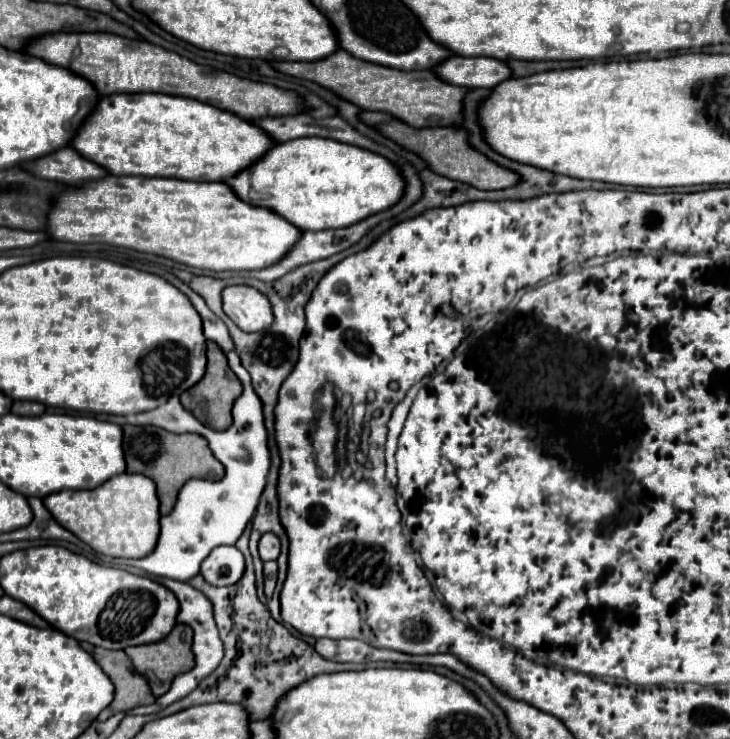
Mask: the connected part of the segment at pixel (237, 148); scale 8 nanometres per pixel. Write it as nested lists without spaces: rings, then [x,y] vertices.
[[[112,94],[102,96],[88,122],[84,122],[72,140],[84,158],[100,164],[114,176],[162,176],[196,182],[220,182],[234,178],[256,164],[272,146],[274,138],[268,138],[260,126],[206,102],[194,98],[180,98],[168,94]]]

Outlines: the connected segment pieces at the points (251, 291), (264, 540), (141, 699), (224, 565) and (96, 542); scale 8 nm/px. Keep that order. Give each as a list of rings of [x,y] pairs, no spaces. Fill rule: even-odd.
[[[228,286],[222,292],[224,312],[244,332],[268,330],[274,322],[270,300],[250,286]]]
[[[262,534],[260,542],[258,542],[258,550],[260,550],[260,558],[266,560],[276,560],[280,554],[280,540],[276,538],[276,534]]]
[[[82,644],[82,648],[88,650],[88,654],[92,654],[92,658],[100,664],[100,668],[108,674],[108,678],[116,686],[116,696],[108,706],[112,714],[128,712],[136,706],[152,704],[156,700],[146,678],[134,670],[124,650],[104,650],[92,644]]]
[[[218,546],[202,562],[200,574],[214,586],[230,586],[244,574],[244,556],[236,546]]]
[[[120,474],[94,490],[62,490],[44,498],[50,514],[82,542],[114,558],[144,558],[158,542],[160,512],[156,484],[142,474]]]

